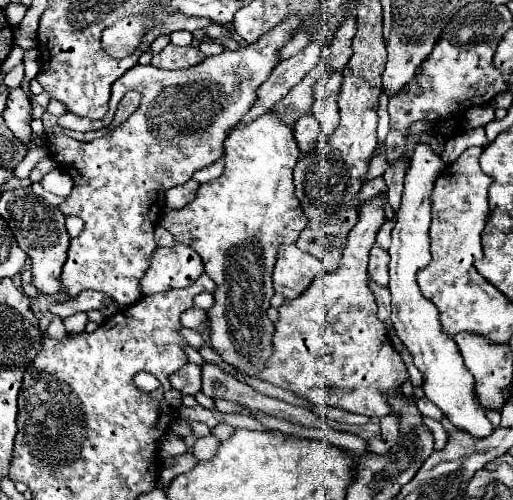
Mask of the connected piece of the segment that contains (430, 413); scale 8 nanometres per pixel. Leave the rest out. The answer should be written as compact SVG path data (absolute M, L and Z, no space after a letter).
M416 399L416 405L422 415L441 421L443 413L434 404L427 404L427 401Z

